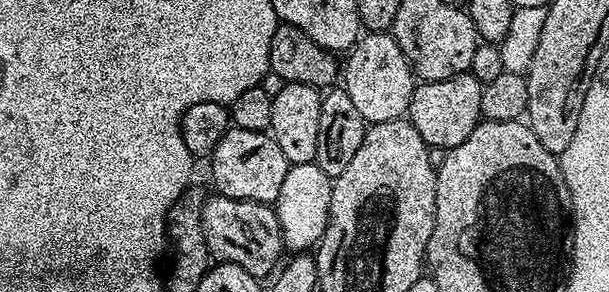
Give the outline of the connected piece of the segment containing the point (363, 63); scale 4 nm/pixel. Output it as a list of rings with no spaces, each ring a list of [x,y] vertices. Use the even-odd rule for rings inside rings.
[[[365,33],[357,38],[355,46],[347,51],[345,58],[348,59],[342,62],[342,89],[350,96],[354,108],[362,112],[365,123],[385,122],[407,115],[418,82],[412,73],[412,66],[391,33]]]

